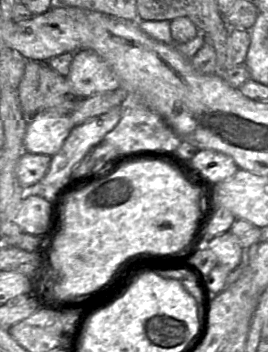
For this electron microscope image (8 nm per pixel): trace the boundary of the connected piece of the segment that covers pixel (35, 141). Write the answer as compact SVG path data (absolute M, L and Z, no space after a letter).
M40 111L27 124L23 139L24 150L53 157L73 128L68 113Z

